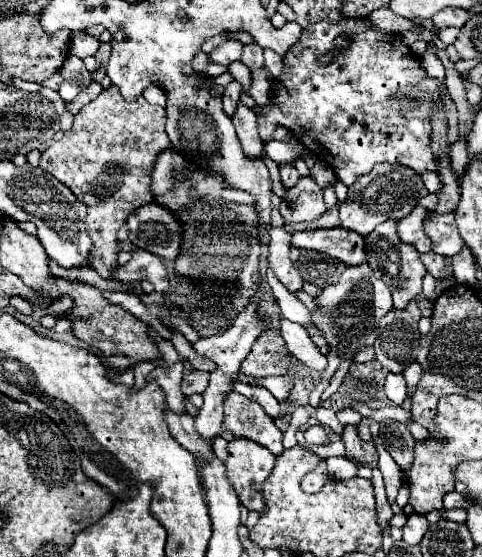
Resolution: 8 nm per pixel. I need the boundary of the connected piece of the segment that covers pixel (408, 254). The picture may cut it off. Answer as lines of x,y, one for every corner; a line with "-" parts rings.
383,222
377,226
375,232
371,232
365,242
367,242
367,264
373,268
375,276
383,280
393,294
393,308
403,310
411,300
415,300
421,294
421,280
427,274
425,266
419,260
419,252
413,246
407,246
399,242
399,236
395,234
397,222

